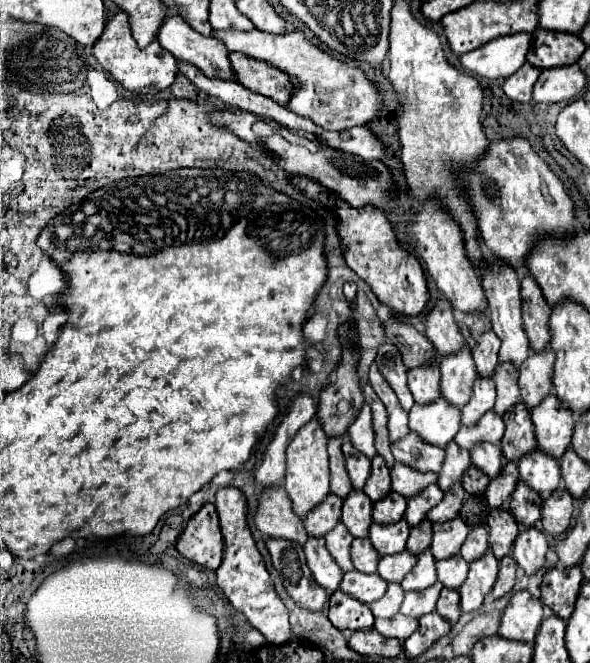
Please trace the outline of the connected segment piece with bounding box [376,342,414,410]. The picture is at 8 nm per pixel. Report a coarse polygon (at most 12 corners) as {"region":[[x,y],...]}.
{"region":[[390,342],[378,348],[376,364],[402,408],[414,406],[406,366]]}

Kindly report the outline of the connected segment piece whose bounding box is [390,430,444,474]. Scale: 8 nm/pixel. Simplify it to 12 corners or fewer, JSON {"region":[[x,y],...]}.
{"region":[[412,430],[392,448],[396,462],[420,472],[442,468],[444,448]]}

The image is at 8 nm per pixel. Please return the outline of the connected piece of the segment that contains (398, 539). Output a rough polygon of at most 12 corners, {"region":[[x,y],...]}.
{"region":[[370,526],[368,540],[378,554],[406,550],[410,526]]}

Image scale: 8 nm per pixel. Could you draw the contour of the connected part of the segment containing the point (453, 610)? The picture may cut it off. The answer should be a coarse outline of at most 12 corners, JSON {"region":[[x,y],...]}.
{"region":[[446,590],[436,612],[450,624],[462,614],[458,590]]}

